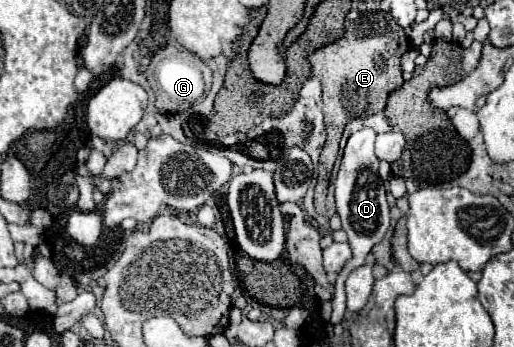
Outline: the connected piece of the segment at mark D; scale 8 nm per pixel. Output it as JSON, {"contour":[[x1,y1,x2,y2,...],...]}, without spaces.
{"contour":[[363,128,355,134,349,136,343,158,341,158,341,166,335,178,335,202,337,202,337,214,341,218,343,230,349,236,349,246,353,250,351,260,347,262,347,266,341,270,341,274,337,276,335,282,335,294,333,294,333,316,331,316,331,324,341,322,347,306,345,306,345,280,351,274,351,270,359,268,365,264,367,254,373,250,375,244,379,244,389,228,389,204,387,204,387,196,385,196,385,188,383,188,383,180,379,176,379,158,375,156,373,150,373,142,375,142,375,132,369,128]]}

